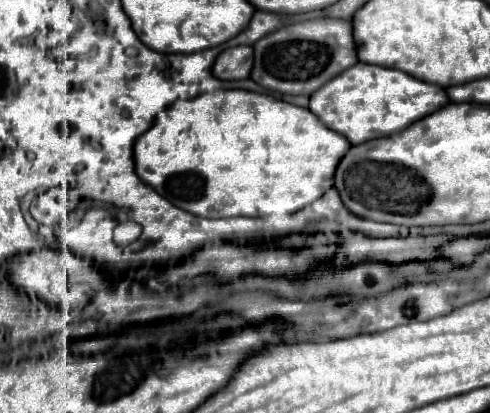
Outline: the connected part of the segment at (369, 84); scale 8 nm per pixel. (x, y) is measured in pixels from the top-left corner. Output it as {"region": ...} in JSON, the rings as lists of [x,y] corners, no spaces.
{"region":[[[356,62],[346,72],[318,88],[318,92],[310,96],[308,110],[326,128],[346,136],[350,144],[362,144],[366,140],[402,132],[416,120],[436,112],[446,104],[448,96],[444,88],[438,88],[436,84],[416,80],[402,70]]]}

